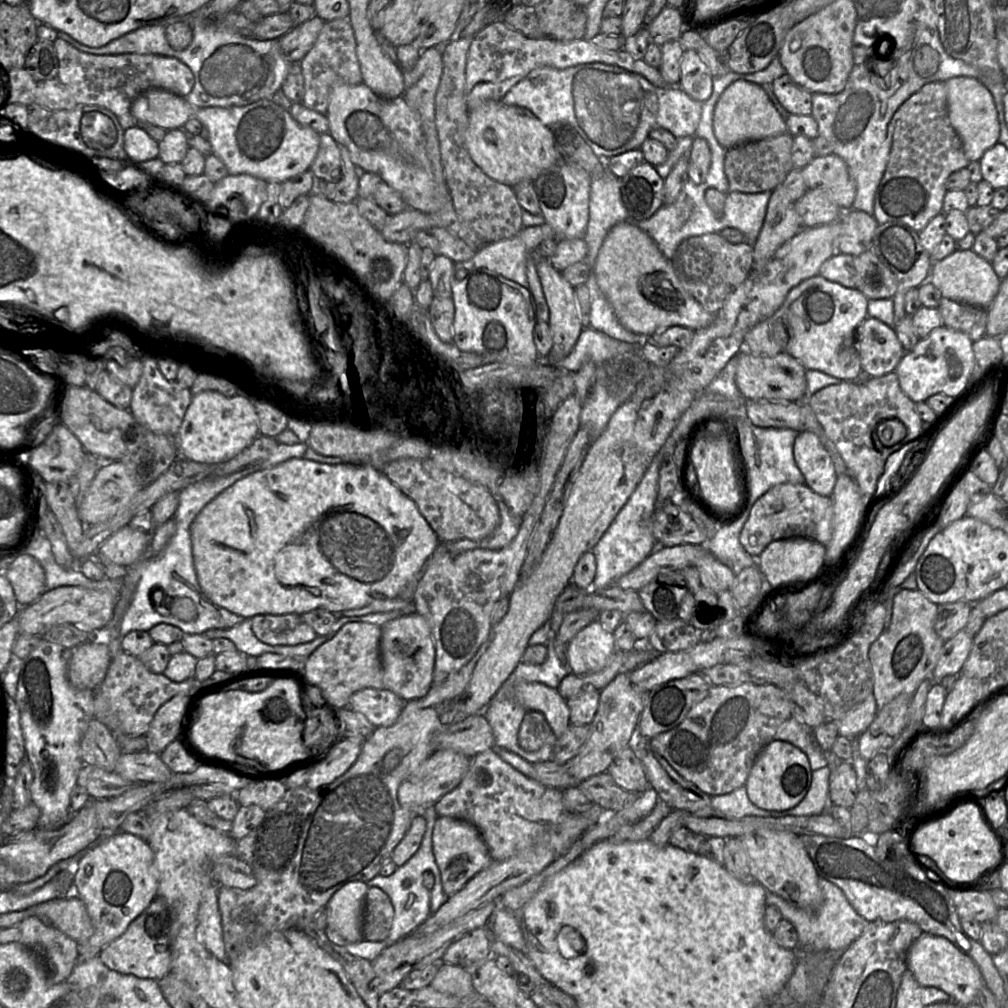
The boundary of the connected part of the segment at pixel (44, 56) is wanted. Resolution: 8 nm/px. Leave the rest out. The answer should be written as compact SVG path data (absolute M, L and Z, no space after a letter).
M38 40L29 50L24 68L37 82L57 78L58 58L53 42Z

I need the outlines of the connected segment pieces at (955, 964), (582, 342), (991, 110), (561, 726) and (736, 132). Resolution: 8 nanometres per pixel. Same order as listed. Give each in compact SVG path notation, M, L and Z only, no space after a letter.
M922 933L908 951L907 966L920 985L945 991L952 998L952 1002L963 1007L976 1002L984 985L977 964L952 942L941 936Z
M583 327L573 350L554 366L576 373L584 363L601 364L623 353L639 353L639 347Z
M958 76L945 81L948 117L959 135L965 157L969 162L979 161L986 150L998 143L1000 124L992 94L977 78Z
M518 682L514 687L517 702L527 711L540 712L551 727L556 738L560 738L570 725L570 710L555 688L539 682Z
M746 80L731 83L721 94L714 110L713 129L716 139L725 149L788 132L785 119L763 87Z

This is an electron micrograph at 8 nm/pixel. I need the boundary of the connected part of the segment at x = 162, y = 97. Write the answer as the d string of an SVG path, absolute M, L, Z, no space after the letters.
M154 88L137 96L130 111L137 123L152 124L168 131L183 128L195 108L184 97Z

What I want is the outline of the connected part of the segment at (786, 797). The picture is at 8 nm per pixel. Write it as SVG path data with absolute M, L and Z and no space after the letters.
M772 740L756 757L745 782L748 798L757 807L784 811L795 807L805 797L812 780L807 755L798 747L783 740Z

